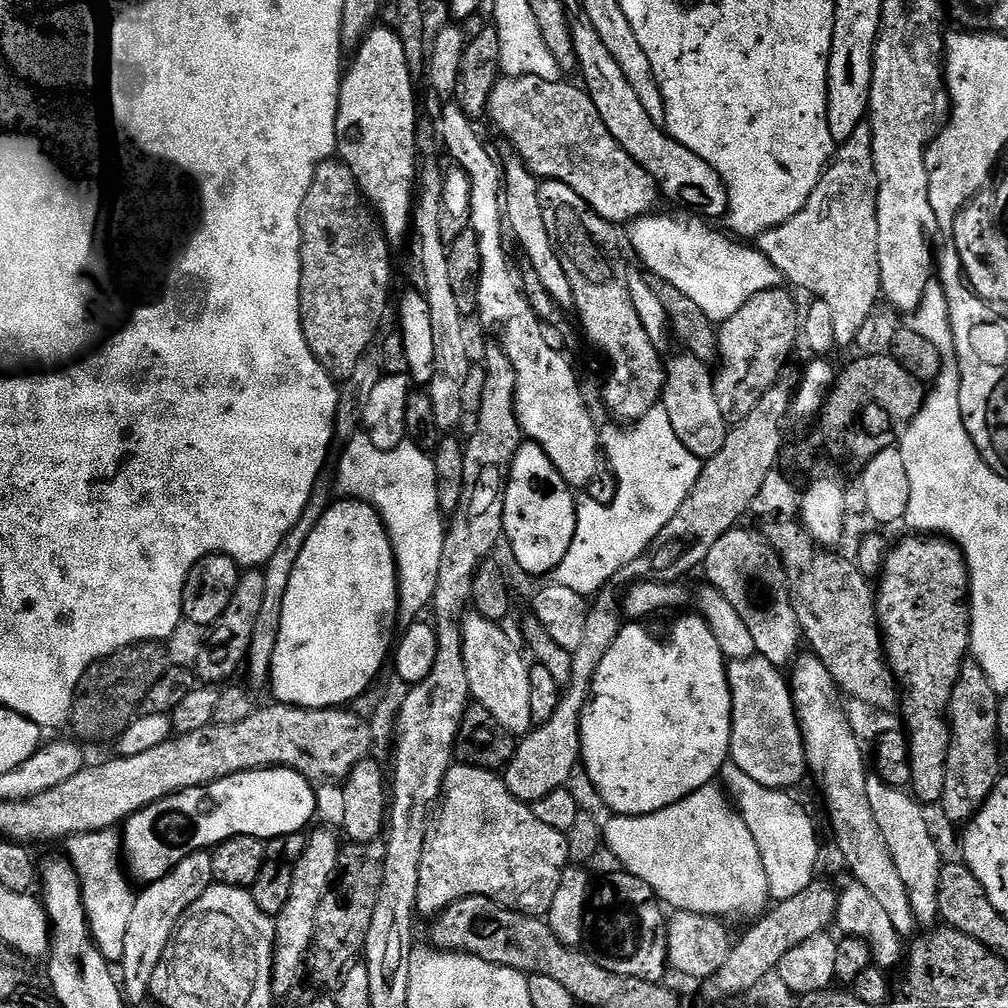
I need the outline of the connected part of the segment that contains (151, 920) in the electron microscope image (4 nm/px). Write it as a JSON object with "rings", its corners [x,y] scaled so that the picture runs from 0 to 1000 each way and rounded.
{"rings":[[[209,844],[193,845],[181,851],[181,855],[173,859],[173,863],[146,878],[142,882],[143,886],[140,884],[136,888],[133,904],[129,906],[129,916],[125,922],[121,950],[117,953],[117,968],[121,973],[124,993],[128,997],[139,996],[143,991],[148,991],[153,962],[157,962],[157,954],[165,942],[171,925],[177,919],[183,904],[192,899],[192,895],[196,895],[196,891],[200,891],[202,884],[211,877],[211,867]]]}

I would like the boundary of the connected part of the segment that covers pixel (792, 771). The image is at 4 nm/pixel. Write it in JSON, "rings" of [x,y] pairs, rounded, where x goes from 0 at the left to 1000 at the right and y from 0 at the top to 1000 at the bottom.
{"rings":[[[753,649],[739,655],[728,655],[721,660],[722,680],[726,689],[726,745],[725,757],[736,764],[736,768],[748,772],[752,780],[786,784],[786,781],[800,770],[798,753],[798,733],[794,727],[794,717],[790,711],[786,696],[786,685],[783,676],[773,667],[767,656]]]}

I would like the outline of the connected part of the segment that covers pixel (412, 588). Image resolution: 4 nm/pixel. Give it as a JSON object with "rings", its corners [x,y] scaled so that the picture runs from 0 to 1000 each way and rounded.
{"rings":[[[354,431],[340,442],[333,480],[344,495],[364,498],[381,515],[393,551],[393,570],[397,572],[396,614],[412,616],[426,606],[435,581],[435,562],[438,562],[442,512],[435,498],[432,455],[408,438],[391,446],[375,446],[364,431]]]}

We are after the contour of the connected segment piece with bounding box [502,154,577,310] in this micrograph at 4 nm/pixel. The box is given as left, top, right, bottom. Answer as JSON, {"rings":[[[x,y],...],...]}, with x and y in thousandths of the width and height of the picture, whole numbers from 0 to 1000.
{"rings":[[[505,153],[498,159],[498,209],[503,229],[516,241],[520,249],[520,258],[534,271],[534,280],[561,308],[572,305],[569,288],[565,288],[565,276],[562,276],[562,268],[558,268],[558,260],[554,260],[554,252],[550,248],[550,240],[546,240],[546,231],[542,229],[542,212],[536,202],[537,180],[522,166],[517,155]]]}

